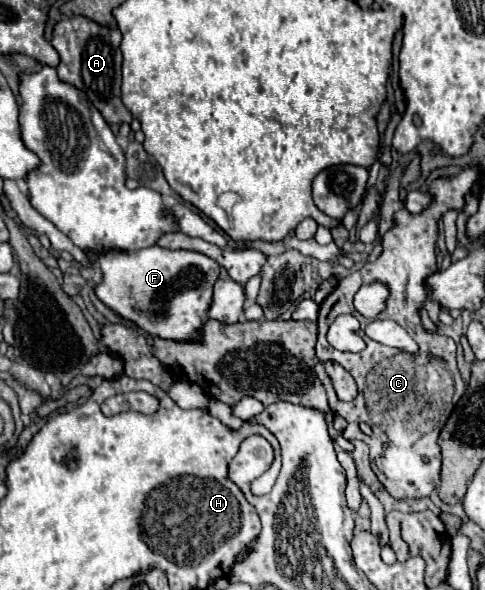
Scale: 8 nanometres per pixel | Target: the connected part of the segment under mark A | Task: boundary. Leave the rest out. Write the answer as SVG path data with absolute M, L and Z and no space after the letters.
M84 16L62 18L56 24L52 38L52 46L60 54L58 78L78 88L88 98L88 102L104 116L108 124L132 122L130 110L120 100L120 84L122 84L120 42L122 42L122 34L116 28L100 26L98 22Z

